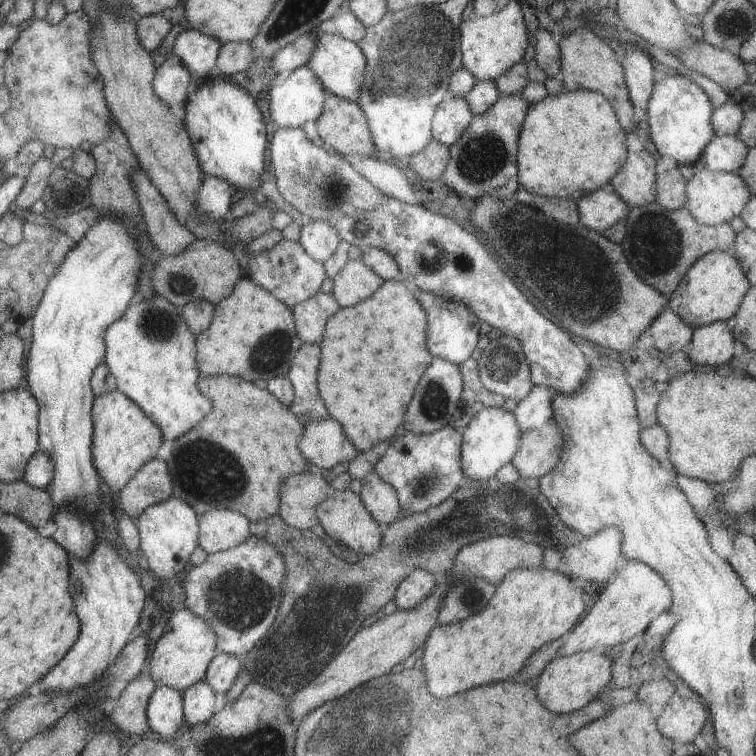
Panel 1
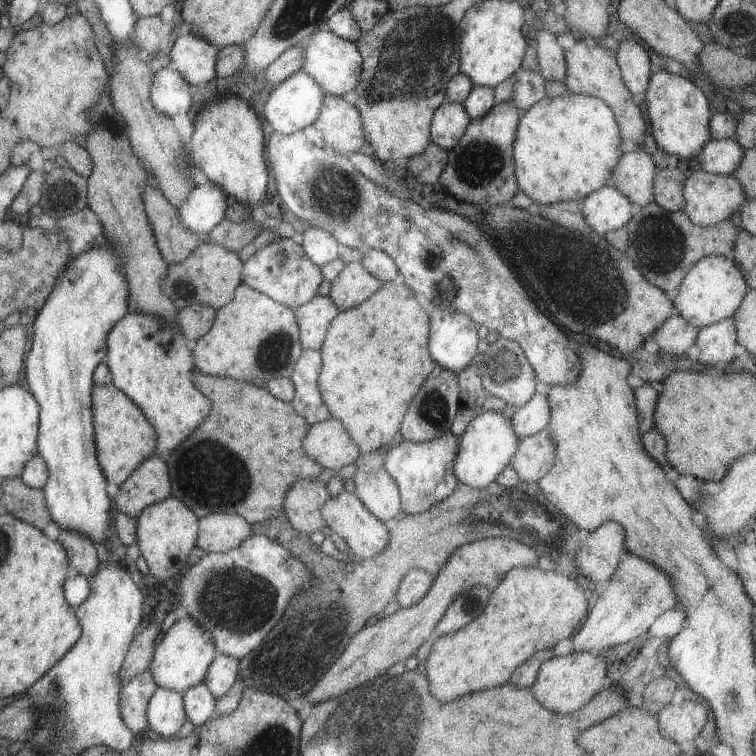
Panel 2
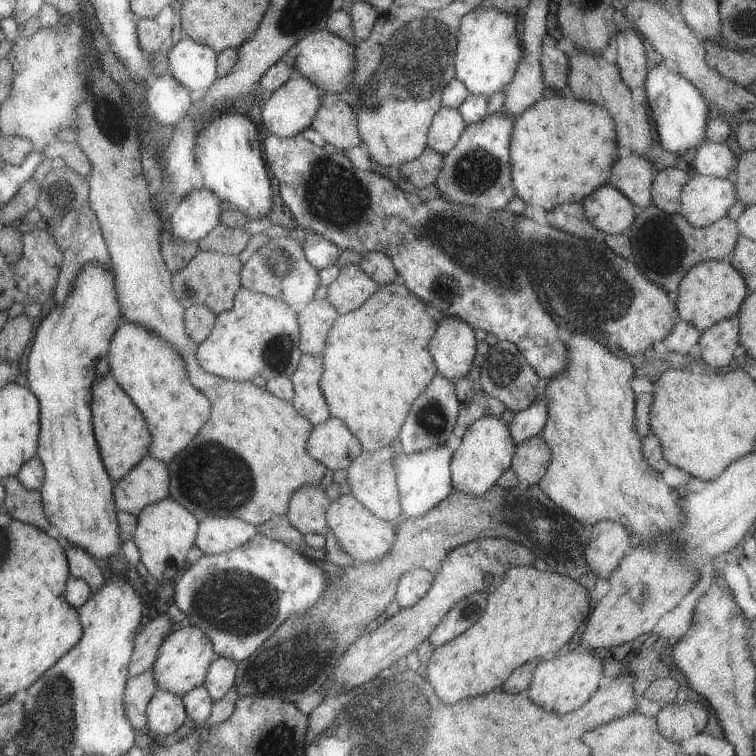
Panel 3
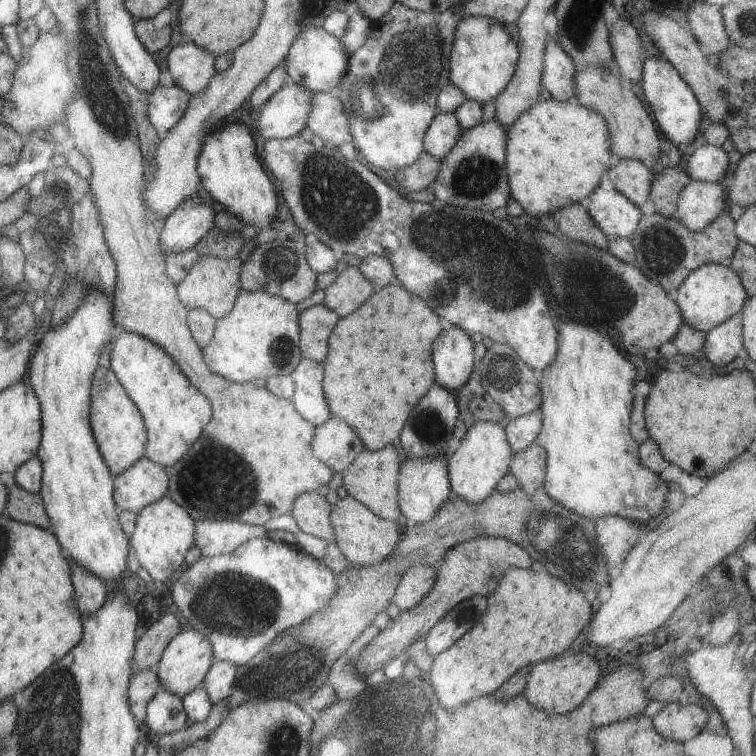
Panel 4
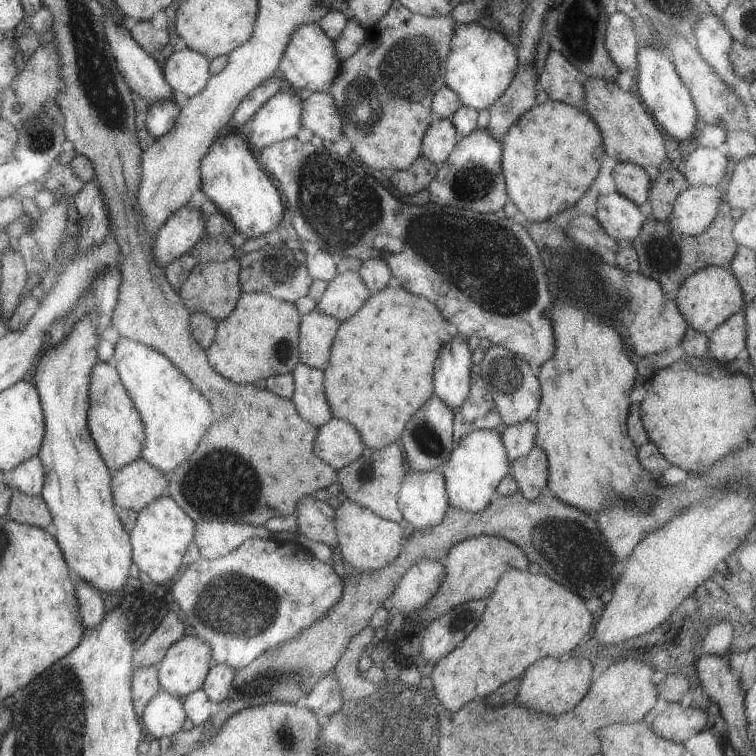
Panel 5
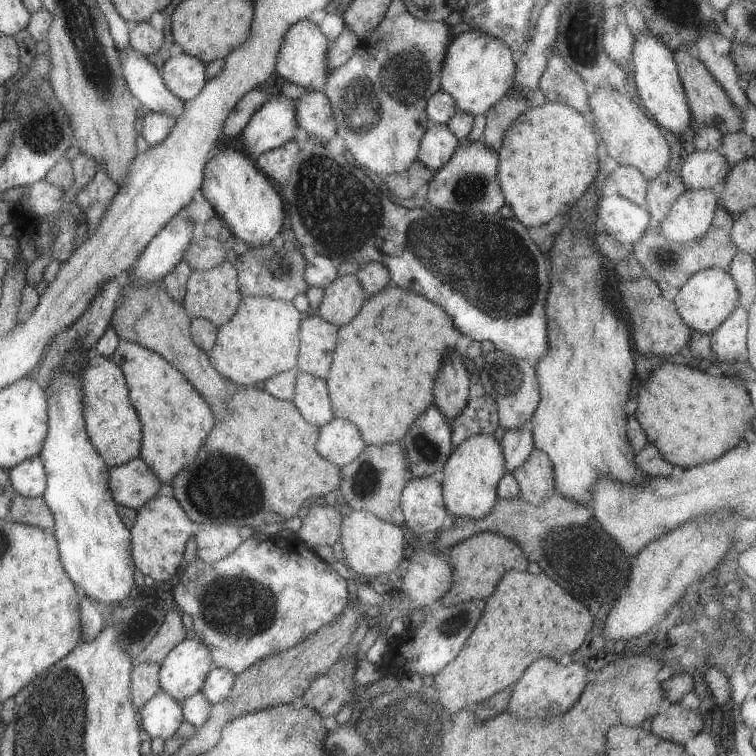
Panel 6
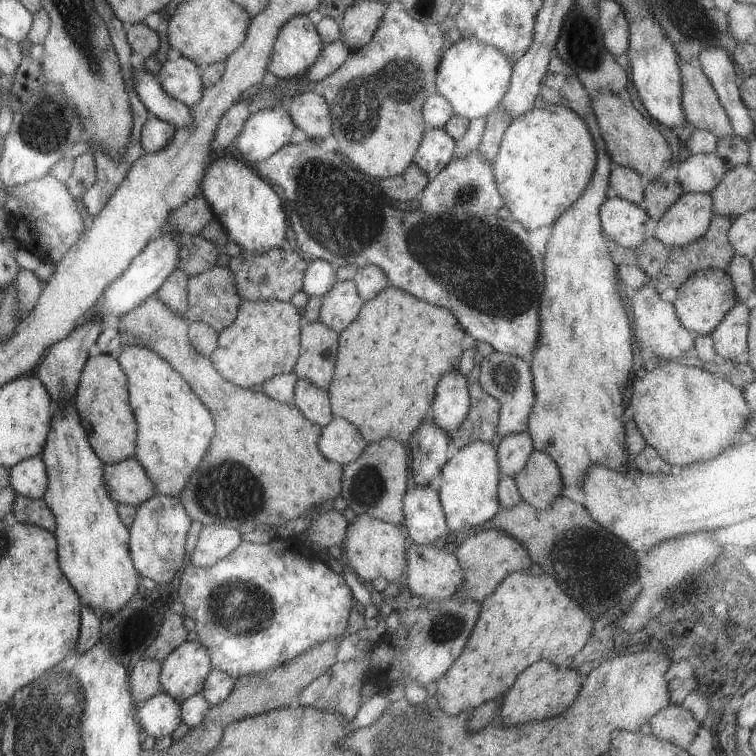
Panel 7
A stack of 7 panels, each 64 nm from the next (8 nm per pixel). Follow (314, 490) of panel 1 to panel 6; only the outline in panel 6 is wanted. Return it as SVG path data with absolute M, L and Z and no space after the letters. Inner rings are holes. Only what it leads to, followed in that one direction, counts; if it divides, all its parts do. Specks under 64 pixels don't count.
M309 506L309 514L303 516L303 526L297 538L305 546L333 546L341 540L341 520L343 516L333 506Z

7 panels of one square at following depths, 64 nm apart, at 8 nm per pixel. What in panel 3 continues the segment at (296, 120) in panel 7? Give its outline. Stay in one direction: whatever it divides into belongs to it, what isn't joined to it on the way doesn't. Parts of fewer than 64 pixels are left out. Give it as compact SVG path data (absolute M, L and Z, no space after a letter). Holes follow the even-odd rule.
M321 94L319 108L311 120L311 130L321 134L325 144L331 144L337 150L347 146L359 146L355 114L347 102L337 94Z

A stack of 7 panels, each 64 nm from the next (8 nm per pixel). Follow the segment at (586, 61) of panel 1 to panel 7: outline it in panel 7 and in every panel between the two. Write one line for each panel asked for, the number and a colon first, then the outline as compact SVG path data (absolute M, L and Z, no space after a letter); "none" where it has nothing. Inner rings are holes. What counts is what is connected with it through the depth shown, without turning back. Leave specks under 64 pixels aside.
2: M575 42L567 52L565 52L565 82L563 86L567 86L569 94L577 94L577 96L589 96L589 98L597 98L599 102L603 102L615 116L617 122L617 130L619 130L619 140L623 142L633 142L637 146L643 146L643 138L645 138L645 122L643 122L643 112L641 106L635 106L631 100L631 92L627 90L627 86L623 84L621 72L617 68L617 62L613 56L609 56L601 44L583 44L583 42Z
3: M571 54L571 56L569 56L567 92L569 92L573 98L581 100L581 102L591 102L593 106L599 106L601 110L605 110L605 112L611 116L611 120L613 120L613 124L615 124L615 146L617 146L617 150L623 150L623 152L627 152L627 154L645 158L645 160L649 162L647 154L649 154L649 150L651 150L651 146L653 146L653 140L651 140L651 126L649 126L649 120L651 120L651 118L647 118L647 112L649 112L649 110L647 110L647 108L641 108L641 104L637 104L637 102L631 100L631 92L629 92L629 88L625 86L625 82L621 80L619 70L617 70L615 64L605 62L601 56L591 58L589 54Z
4: M587 68L575 74L575 104L585 106L587 110L595 112L599 118L605 120L605 126L609 130L609 150L619 160L639 160L649 170L653 168L653 162L659 160L659 130L651 116L651 112L645 108L643 102L639 102L637 92L623 90L617 82L617 78L607 68Z
5: M585 80L585 98L583 98L583 112L591 116L601 132L601 146L603 152L617 160L617 164L635 164L641 166L651 182L659 174L659 166L667 160L667 146L661 136L661 130L653 116L645 110L637 96L629 92L621 92L617 84L605 80Z
6: M599 88L589 94L587 104L591 110L589 118L595 120L595 126L601 132L599 136L603 140L609 158L613 158L619 166L637 168L649 182L667 168L671 150L665 142L665 132L661 132L655 120L651 120L647 112L643 112L637 104L633 104L629 96L619 94L617 90L611 88Z
7: M597 94L591 98L591 106L597 118L597 126L601 130L601 136L605 140L605 148L609 152L609 158L613 160L613 166L623 166L629 170L635 170L643 182L643 188L651 182L659 180L661 174L673 164L671 148L665 142L665 138L659 134L659 130L653 126L653 122L645 120L629 102L625 102L619 96L613 94Z

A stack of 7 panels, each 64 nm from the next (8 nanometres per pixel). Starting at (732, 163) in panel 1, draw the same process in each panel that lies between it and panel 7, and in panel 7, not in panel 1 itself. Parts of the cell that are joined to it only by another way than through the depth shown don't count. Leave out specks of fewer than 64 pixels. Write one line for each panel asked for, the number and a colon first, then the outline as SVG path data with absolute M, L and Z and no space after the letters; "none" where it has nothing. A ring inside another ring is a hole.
2: M709 140L695 158L703 172L731 176L743 158L743 148L731 140Z
3: M703 142L695 150L691 160L691 168L697 176L721 178L721 180L729 176L735 164L737 160L733 156L733 150L729 150L725 144L711 144L711 142Z
4: M699 146L695 152L691 152L689 158L685 158L683 172L689 176L691 182L717 184L719 180L723 180L727 164L729 162L723 148Z
5: M695 148L681 164L679 172L689 188L719 188L729 158L721 150Z
6: M691 152L679 166L679 178L687 190L717 190L729 172L727 160L715 152Z
7: M715 154L689 156L675 166L675 182L683 194L709 194L727 172Z

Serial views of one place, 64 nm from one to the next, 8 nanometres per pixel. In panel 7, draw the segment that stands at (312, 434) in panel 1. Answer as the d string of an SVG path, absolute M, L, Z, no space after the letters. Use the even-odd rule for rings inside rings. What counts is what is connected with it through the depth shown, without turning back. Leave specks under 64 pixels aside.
M333 418L319 436L319 452L337 464L349 464L353 462L365 448L367 442L361 438L361 434L343 418Z

